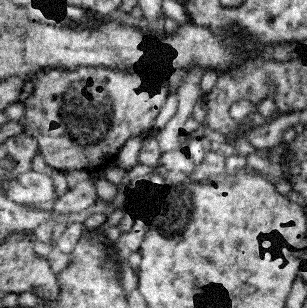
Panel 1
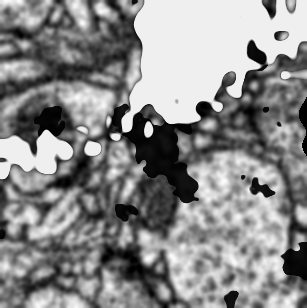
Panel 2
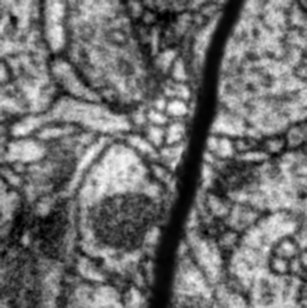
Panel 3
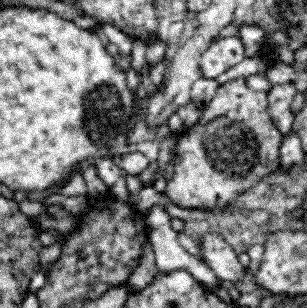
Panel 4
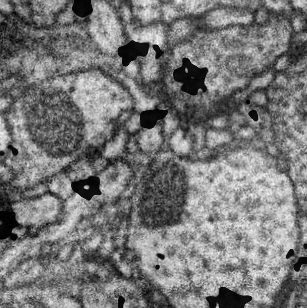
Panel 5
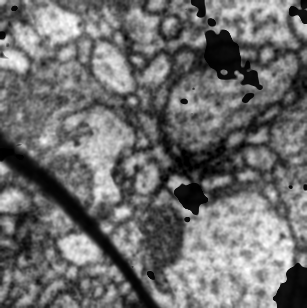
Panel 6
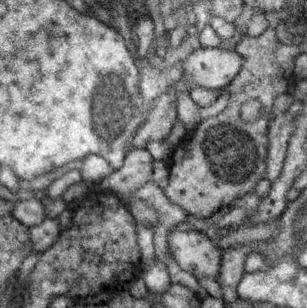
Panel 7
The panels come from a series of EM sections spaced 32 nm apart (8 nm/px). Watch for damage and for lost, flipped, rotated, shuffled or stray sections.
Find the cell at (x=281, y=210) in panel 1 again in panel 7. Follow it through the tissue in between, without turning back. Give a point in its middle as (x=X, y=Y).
(x=50, y=85)

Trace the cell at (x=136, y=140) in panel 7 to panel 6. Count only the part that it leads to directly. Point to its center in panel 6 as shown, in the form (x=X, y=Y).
(x=126, y=241)

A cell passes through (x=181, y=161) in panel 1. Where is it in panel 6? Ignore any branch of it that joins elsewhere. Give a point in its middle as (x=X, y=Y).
(x=150, y=179)

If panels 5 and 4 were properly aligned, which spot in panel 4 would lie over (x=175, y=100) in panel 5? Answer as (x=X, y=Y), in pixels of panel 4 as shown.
(x=125, y=209)

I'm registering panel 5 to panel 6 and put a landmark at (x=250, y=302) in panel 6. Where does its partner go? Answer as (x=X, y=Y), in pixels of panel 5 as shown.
(x=253, y=260)

